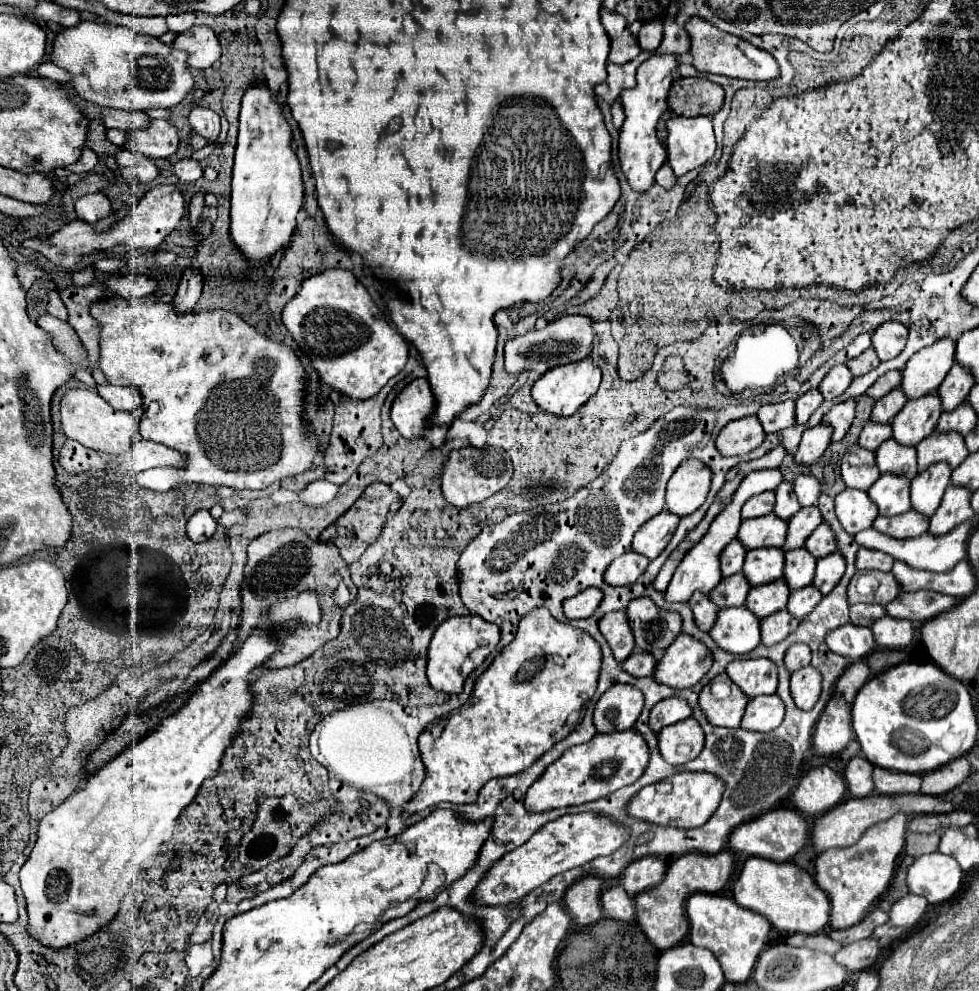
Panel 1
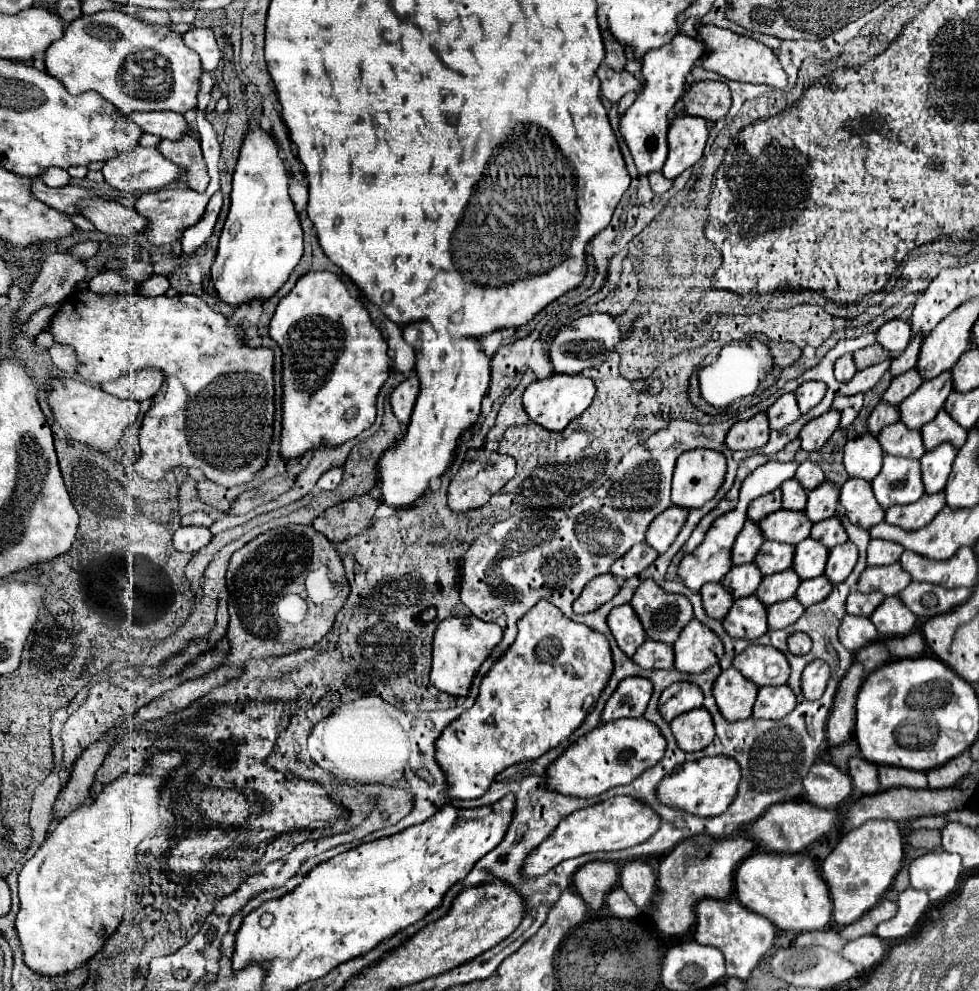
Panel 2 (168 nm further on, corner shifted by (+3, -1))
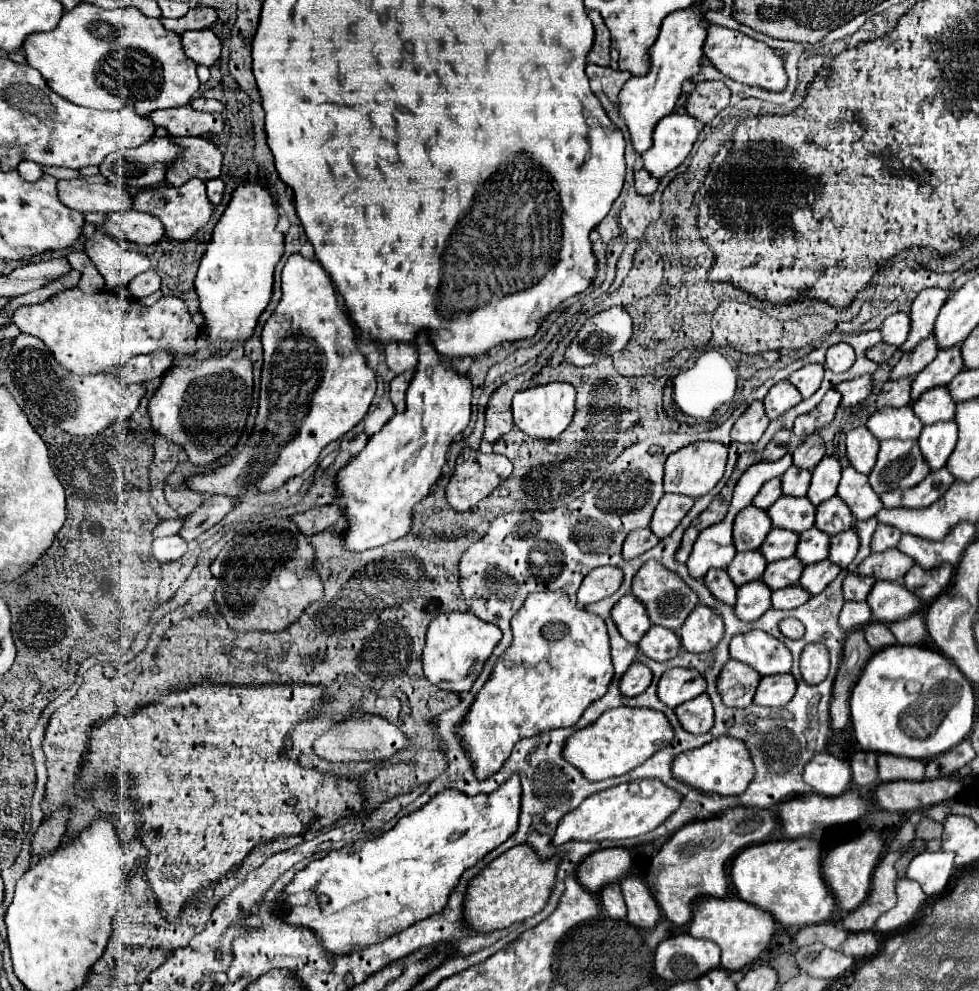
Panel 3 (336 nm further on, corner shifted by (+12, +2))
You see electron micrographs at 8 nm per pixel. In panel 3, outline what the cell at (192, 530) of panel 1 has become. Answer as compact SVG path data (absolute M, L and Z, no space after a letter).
M178 534L168 536L168 538L156 538L154 544L152 544L152 556L158 562L178 560L186 550L188 550L188 544Z

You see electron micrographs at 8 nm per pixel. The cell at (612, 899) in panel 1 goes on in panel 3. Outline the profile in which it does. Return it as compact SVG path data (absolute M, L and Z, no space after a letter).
M618 882L604 886L600 892L600 900L610 918L614 918L614 920L626 918L626 904L624 904L624 896L622 896Z

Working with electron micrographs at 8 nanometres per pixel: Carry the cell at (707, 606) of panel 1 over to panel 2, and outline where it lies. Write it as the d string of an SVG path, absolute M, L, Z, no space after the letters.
M707 583L701 587L701 599L703 599L703 609L711 619L723 619L725 613L729 611L733 597L723 589L721 583Z

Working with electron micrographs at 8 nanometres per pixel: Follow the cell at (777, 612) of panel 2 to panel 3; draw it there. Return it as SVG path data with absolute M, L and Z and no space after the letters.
M800 584L772 592L772 606L778 610L792 610L792 608L802 606L808 600L810 600L810 594Z

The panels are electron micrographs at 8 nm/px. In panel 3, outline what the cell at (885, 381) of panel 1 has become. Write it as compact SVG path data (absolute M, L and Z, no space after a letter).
M926 288L918 294L918 298L912 304L912 330L908 340L900 346L900 350L908 352L910 348L916 346L916 342L922 342L930 332L934 330L934 320L938 318L938 312L942 304L948 300L950 292L942 288Z

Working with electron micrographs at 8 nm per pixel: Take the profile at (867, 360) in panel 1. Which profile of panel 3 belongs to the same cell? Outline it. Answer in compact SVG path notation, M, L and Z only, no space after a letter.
M882 342L882 344L878 344L878 346L874 346L874 348L868 350L868 358L874 360L874 362L878 362L878 364L882 364L882 362L886 362L896 350L898 350L896 346L890 346L890 344L884 344L884 342Z

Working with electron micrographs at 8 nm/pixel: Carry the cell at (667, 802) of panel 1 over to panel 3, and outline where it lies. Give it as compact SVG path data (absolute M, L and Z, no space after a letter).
M718 736L712 742L696 748L682 752L672 766L672 772L676 778L686 782L688 786L702 790L702 792L716 792L722 796L736 796L748 788L748 784L754 778L754 762L750 756L750 750L742 740L734 740L732 736Z

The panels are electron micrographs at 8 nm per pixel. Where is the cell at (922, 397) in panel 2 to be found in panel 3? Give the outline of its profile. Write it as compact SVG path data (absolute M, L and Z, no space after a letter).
M960 344L954 348L940 348L938 356L914 378L912 382L912 400L916 400L922 392L934 388L934 386L944 386L950 384L950 380L962 372L962 352Z

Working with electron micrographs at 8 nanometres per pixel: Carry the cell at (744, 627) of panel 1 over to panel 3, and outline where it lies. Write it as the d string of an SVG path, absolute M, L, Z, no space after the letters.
M762 580L746 582L738 588L738 600L736 600L736 616L744 622L758 620L772 604L770 604L772 590L762 584Z

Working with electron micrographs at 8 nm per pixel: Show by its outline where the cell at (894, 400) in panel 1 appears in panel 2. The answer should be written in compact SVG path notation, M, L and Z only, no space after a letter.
M911 369L891 381L889 389L883 393L883 401L889 405L899 405L903 399L907 399L911 393L915 393L921 383L923 383L923 379L917 375L917 369Z

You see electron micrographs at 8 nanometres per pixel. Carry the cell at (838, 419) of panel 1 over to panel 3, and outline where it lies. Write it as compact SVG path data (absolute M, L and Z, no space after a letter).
M856 376L854 380L846 380L836 386L836 390L842 394L840 406L854 406L862 402L872 392L872 376Z

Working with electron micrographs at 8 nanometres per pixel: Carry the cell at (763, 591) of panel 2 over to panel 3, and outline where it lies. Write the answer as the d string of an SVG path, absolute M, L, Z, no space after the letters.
M790 556L786 560L770 562L766 566L766 572L764 572L762 580L770 586L770 590L778 590L778 588L798 584L798 580L802 576L802 570L804 570L804 564L798 560L798 556Z

